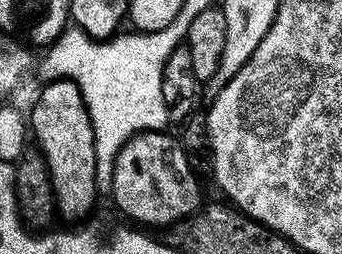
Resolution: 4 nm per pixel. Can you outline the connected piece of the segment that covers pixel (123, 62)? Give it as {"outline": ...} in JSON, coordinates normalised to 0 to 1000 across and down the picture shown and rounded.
{"outline":[[[202,106],[173,150],[152,169],[152,177],[132,201],[135,220],[126,228],[120,252],[114,240],[111,276],[117,260],[117,291],[132,319],[164,319],[170,311],[199,311],[219,327],[234,362],[240,362],[243,402],[251,409],[254,449],[263,457],[266,500],[275,512],[275,591],[278,591],[278,740],[284,768],[316,772],[325,768],[330,740],[330,654],[339,642],[339,614],[354,583],[386,543],[398,524],[415,516],[456,516],[480,512],[491,492],[491,429],[485,425],[482,394],[474,374],[474,283],[480,280],[485,236],[523,185],[532,165],[491,165],[491,181],[480,181],[480,197],[468,197],[468,181],[456,181],[456,197],[444,197],[444,165],[456,165],[456,138],[450,130],[418,130],[412,122],[383,122],[386,134],[363,134],[365,126],[330,138],[316,154],[275,154],[260,146],[234,106]]]}

